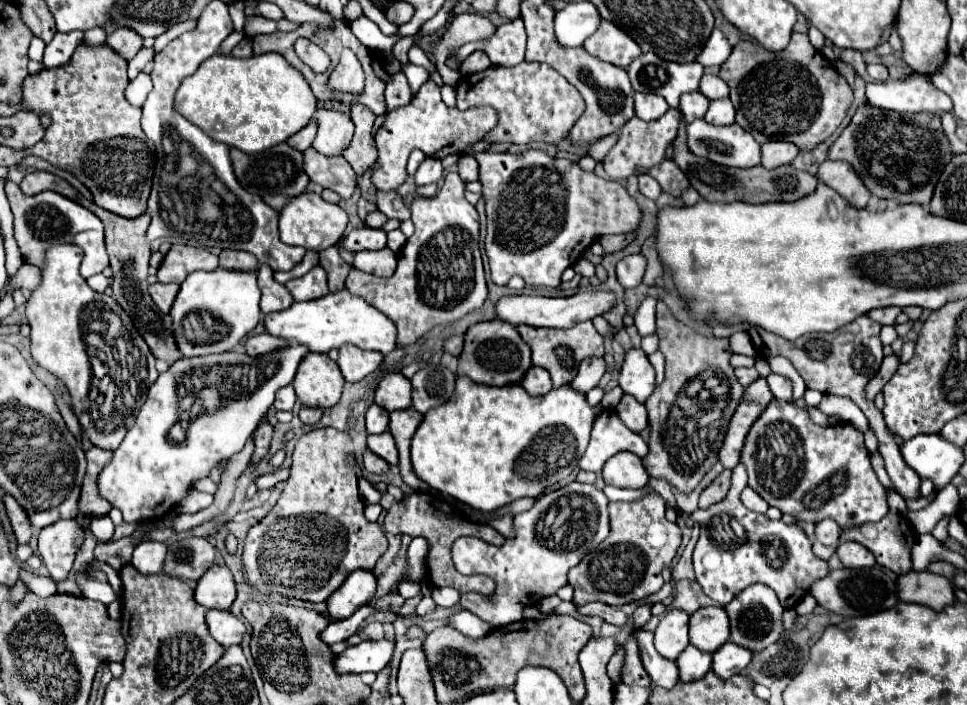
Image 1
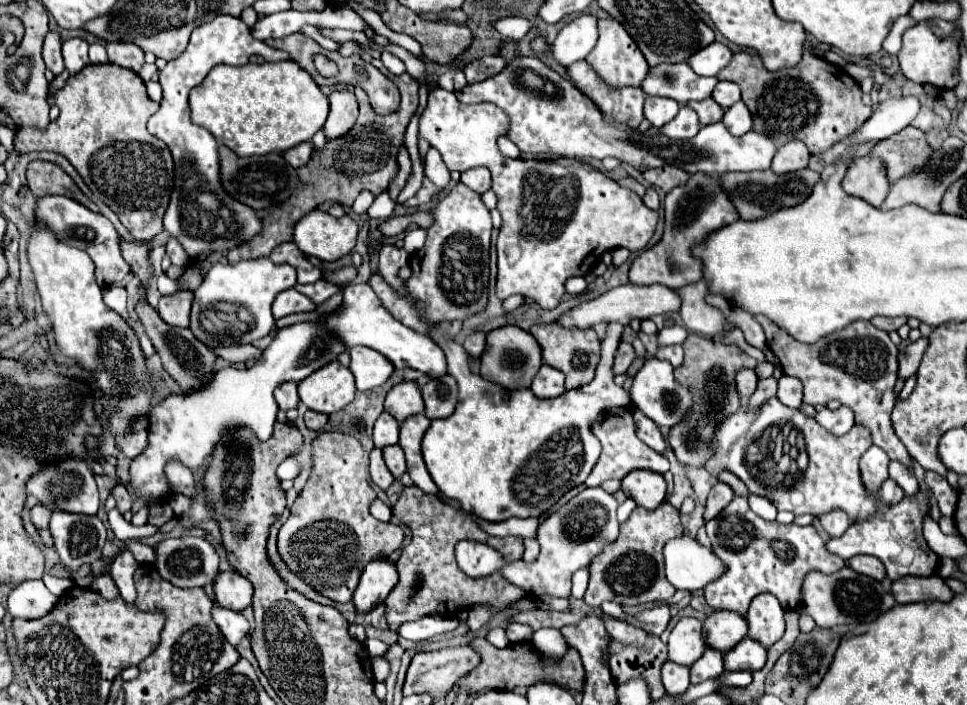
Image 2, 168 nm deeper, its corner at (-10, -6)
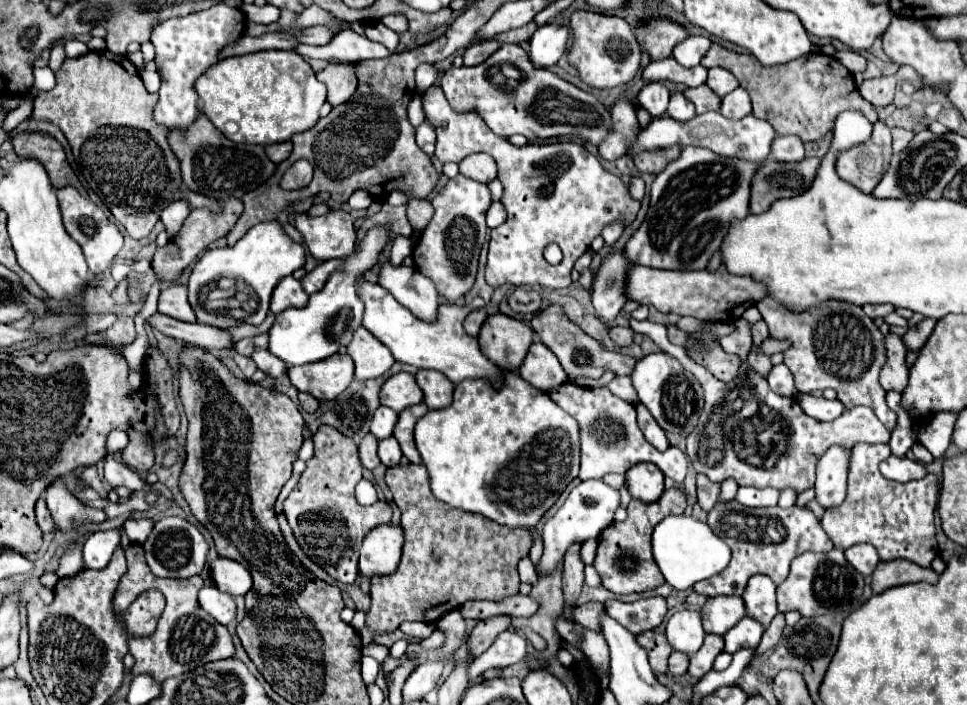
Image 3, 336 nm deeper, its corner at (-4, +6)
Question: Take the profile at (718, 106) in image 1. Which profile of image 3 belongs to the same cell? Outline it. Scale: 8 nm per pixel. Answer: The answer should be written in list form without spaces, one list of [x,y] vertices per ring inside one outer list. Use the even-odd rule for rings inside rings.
[[[737,87],[735,91],[731,91],[729,95],[723,97],[721,101],[721,109],[719,113],[727,119],[743,119],[751,113],[751,101],[749,101],[749,95]]]

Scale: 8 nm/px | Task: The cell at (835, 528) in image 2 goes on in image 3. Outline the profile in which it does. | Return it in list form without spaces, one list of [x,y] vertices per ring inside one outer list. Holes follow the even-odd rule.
[[[831,447],[817,465],[815,499],[823,509],[839,507],[847,489],[847,459],[849,451]]]

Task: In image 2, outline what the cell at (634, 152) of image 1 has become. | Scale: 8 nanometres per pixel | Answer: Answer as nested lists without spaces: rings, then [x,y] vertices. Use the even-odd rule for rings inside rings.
[[[683,105],[679,109],[679,113],[675,115],[675,119],[669,121],[667,125],[663,125],[659,131],[673,139],[689,139],[689,137],[695,137],[699,133],[699,129],[701,129],[701,123],[697,119],[697,113],[691,107]]]

